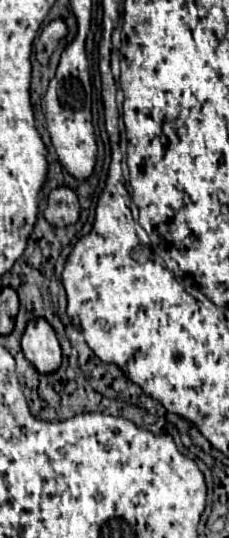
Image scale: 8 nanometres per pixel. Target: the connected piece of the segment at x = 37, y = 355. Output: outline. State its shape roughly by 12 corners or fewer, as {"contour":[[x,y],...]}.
{"contour":[[47,319],[27,323],[25,357],[39,373],[59,369],[61,345]]}

